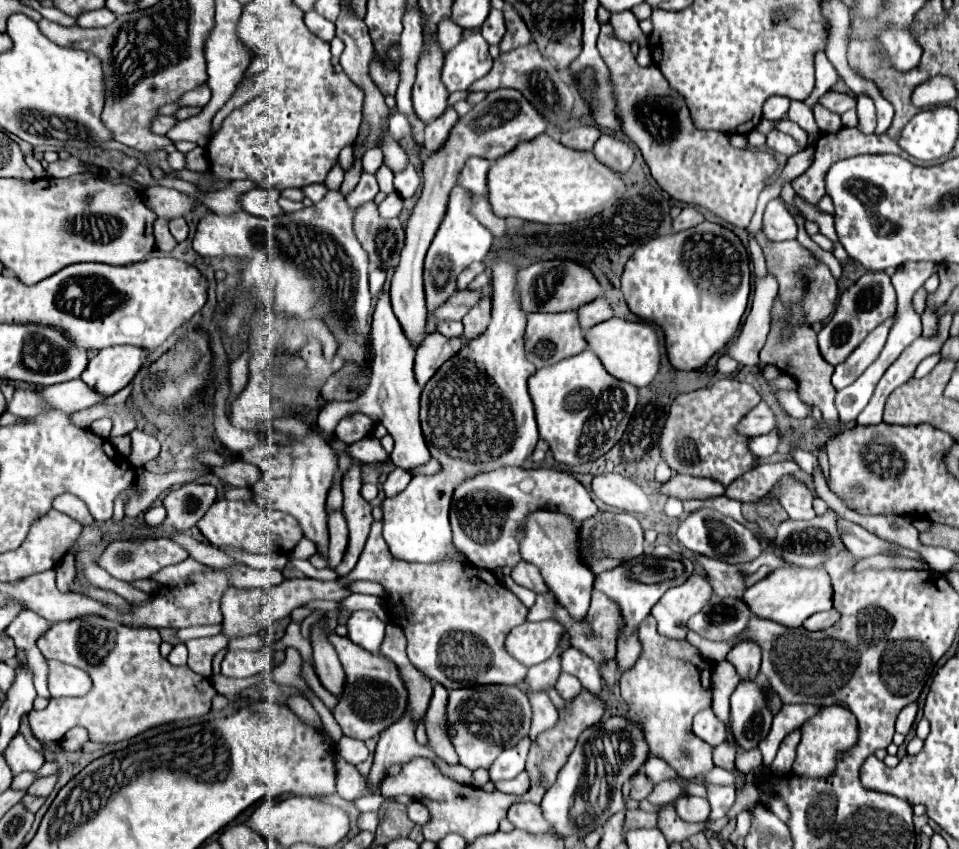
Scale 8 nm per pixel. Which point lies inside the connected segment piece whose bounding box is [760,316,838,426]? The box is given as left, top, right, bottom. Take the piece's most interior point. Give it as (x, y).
(798, 356)

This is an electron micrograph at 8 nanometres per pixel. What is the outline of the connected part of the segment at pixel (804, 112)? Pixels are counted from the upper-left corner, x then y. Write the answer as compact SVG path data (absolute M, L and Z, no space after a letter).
M792 100L786 118L792 120L792 122L796 122L796 124L798 124L800 128L804 128L808 134L818 132L818 126L816 126L816 122L814 122L812 110L810 110L808 106L804 106L802 102L798 102L798 100Z

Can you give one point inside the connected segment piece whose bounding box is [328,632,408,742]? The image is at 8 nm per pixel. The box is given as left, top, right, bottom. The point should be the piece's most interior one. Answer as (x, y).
(374, 697)

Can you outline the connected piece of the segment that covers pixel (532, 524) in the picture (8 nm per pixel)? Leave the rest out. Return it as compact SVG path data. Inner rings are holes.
M534 512L524 524L524 538L520 544L522 558L542 572L544 582L556 596L556 600L568 610L574 622L584 622L590 606L590 590L594 576L586 564L582 564L576 546L576 522L558 512Z

